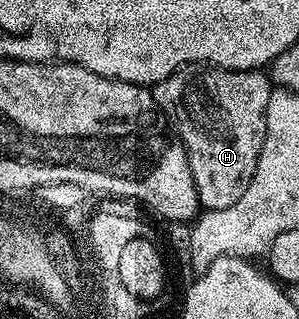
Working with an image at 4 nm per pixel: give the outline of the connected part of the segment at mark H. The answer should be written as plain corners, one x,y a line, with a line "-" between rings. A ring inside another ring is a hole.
185,65
178,71
172,71
170,77
166,77
161,83
155,84
151,88
152,98
159,110
168,114
168,119
172,122
172,127
176,130
175,138
184,147
184,152
188,154
188,164
190,165
190,173
194,177
194,185
196,192
200,198
201,208
210,211
225,211
230,205
234,205
238,201
238,197
242,197
242,193
246,193
246,189
250,185
250,181
256,172
258,165
258,157
262,149
262,141
264,140
264,130
266,129
266,105
268,98
272,96
273,84
268,84
268,79
264,76
263,70
254,71
229,71
227,67
218,67
215,65

